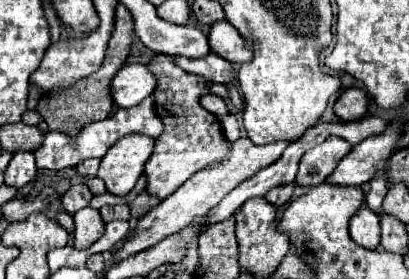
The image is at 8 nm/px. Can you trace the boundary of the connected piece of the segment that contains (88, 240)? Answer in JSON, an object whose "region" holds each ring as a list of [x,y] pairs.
{"region":[[[86,206],[74,214],[74,248],[86,250],[92,246],[104,232],[104,222],[100,212]]]}

